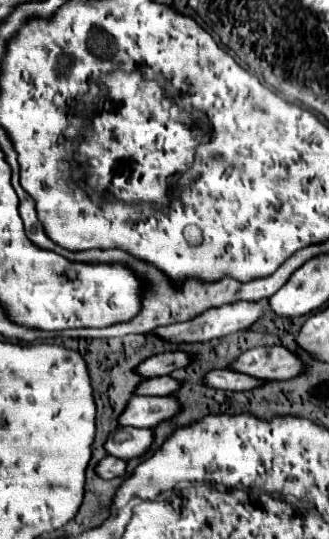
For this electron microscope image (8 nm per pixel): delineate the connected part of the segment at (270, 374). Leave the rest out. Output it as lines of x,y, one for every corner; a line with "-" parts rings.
255,347
241,353
229,369
255,379
291,379
303,371
301,361
285,347

